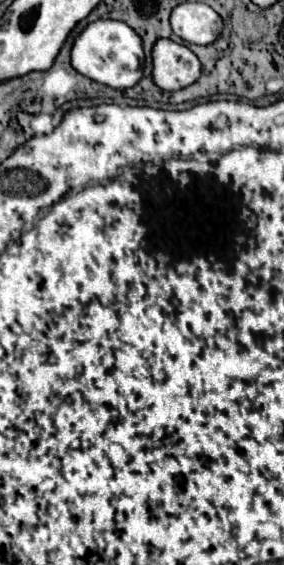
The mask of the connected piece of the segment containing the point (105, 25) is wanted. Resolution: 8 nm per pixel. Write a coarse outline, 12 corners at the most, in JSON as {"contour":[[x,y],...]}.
{"contour":[[119,20],[79,32],[71,66],[111,88],[135,86],[145,58]]}

